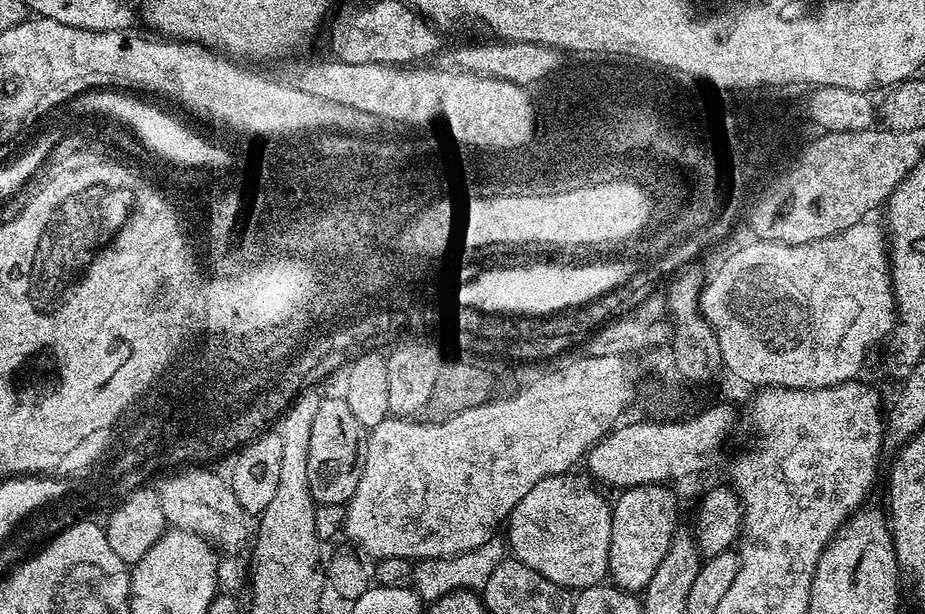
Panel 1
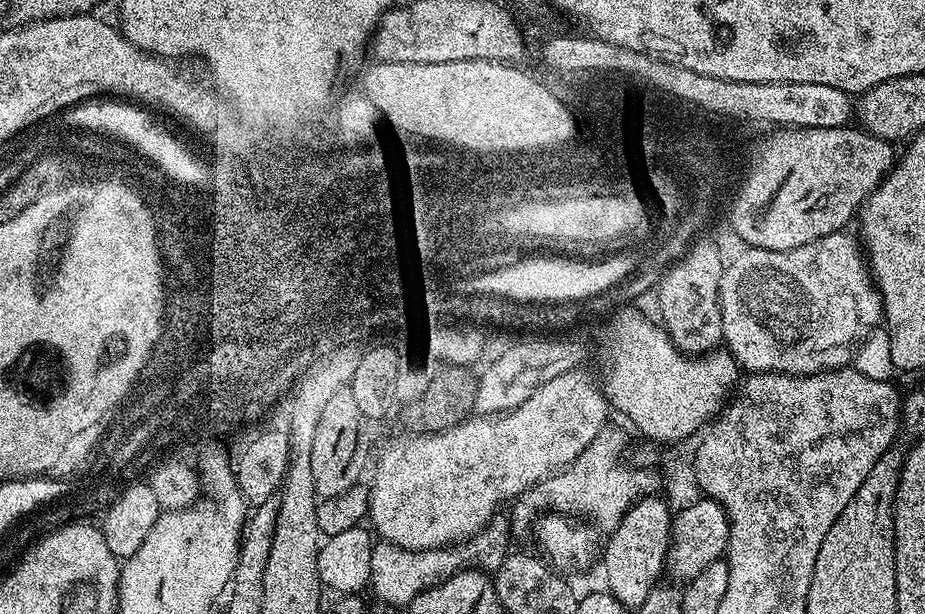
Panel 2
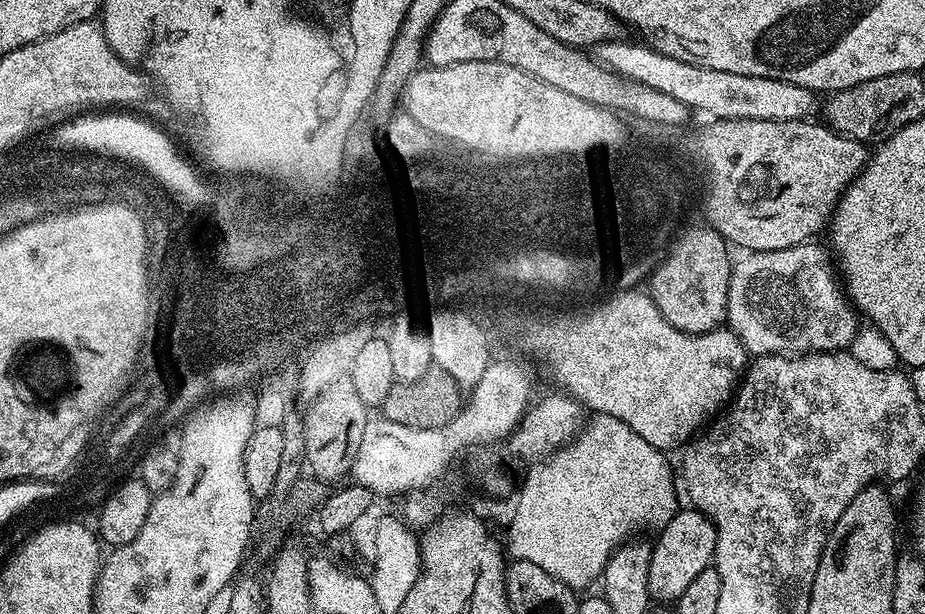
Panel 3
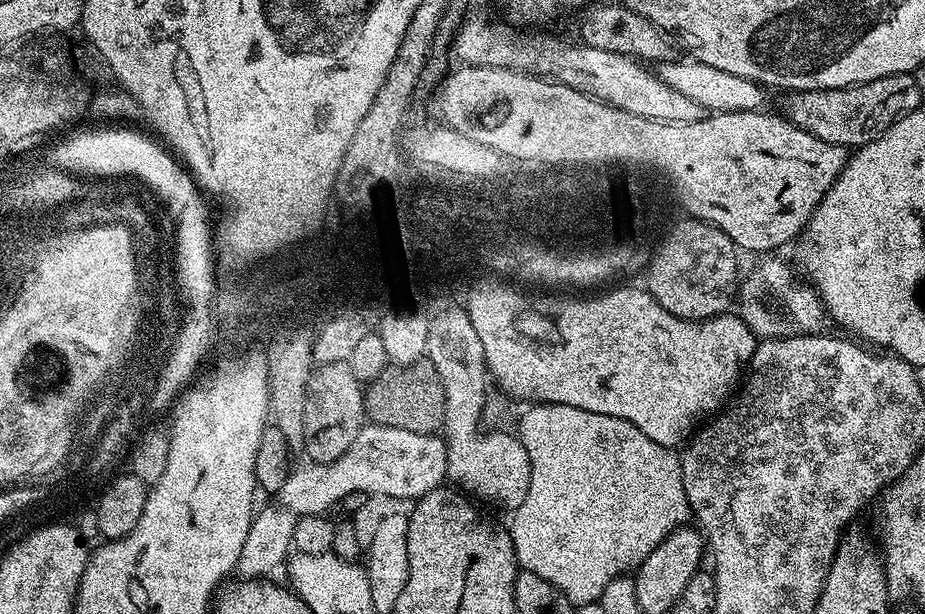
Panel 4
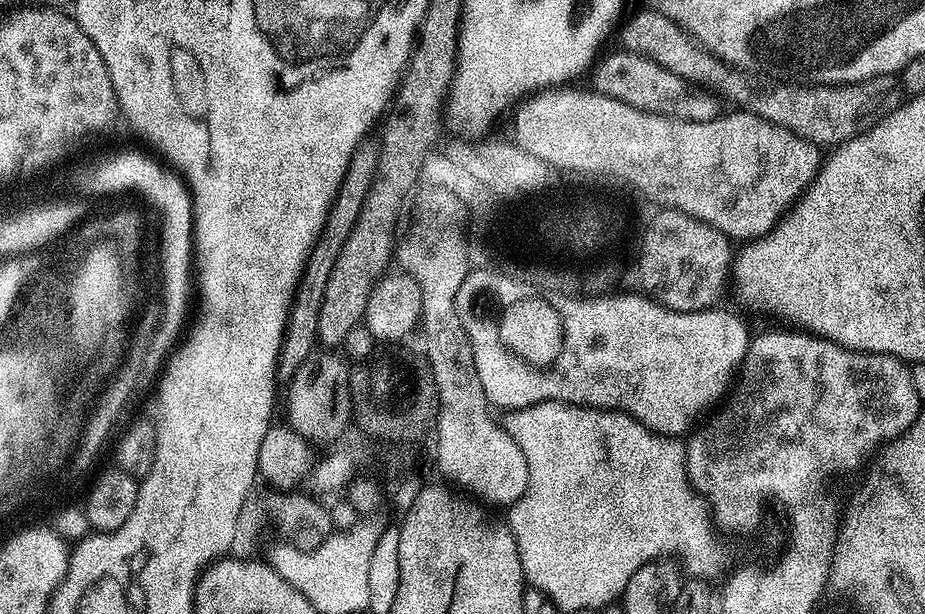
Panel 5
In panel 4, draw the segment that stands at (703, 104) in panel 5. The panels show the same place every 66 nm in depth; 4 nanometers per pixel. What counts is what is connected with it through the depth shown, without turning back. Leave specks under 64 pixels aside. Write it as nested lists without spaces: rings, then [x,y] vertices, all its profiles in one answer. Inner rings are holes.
[[[472,10],[461,20],[454,37],[454,56],[464,66],[514,68],[547,78],[642,118],[662,122],[698,122],[705,116],[703,106],[672,89],[651,67],[645,66],[635,57],[614,54],[610,50],[594,50],[582,43],[573,44],[567,44],[556,36],[519,36],[496,24],[490,13]]]

